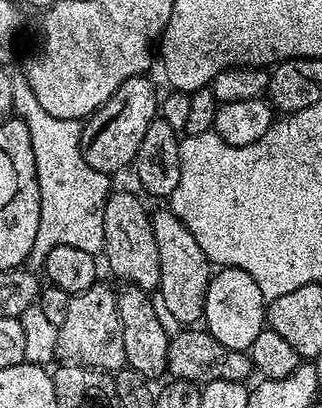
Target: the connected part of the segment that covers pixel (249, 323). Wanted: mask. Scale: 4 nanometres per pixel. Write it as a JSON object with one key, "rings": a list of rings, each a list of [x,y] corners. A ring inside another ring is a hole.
{"rings":[[[235,267],[215,270],[206,294],[205,330],[230,351],[249,352],[252,341],[256,341],[266,327],[267,306],[268,301],[260,293],[260,285],[252,281],[247,271]]]}

